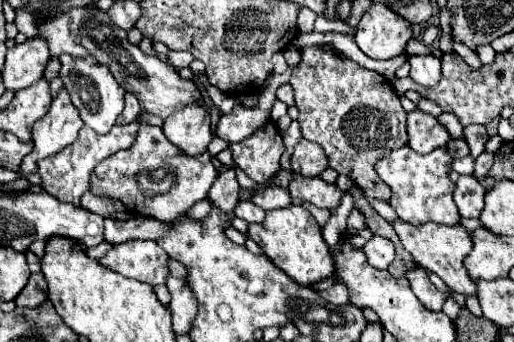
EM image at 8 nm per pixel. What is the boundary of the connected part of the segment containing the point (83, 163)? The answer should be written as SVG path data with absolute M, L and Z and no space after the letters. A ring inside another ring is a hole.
M138 122L132 124L124 124L124 126L114 126L110 130L110 134L96 134L94 130L90 130L88 126L84 126L76 138L76 142L68 144L64 150L60 150L58 154L52 154L50 158L38 162L38 176L42 180L42 190L54 198L58 198L60 202L68 202L74 206L80 206L80 198L82 194L86 194L90 190L90 174L94 172L94 168L108 158L110 154L122 150L122 148L130 148L134 138L138 132Z

